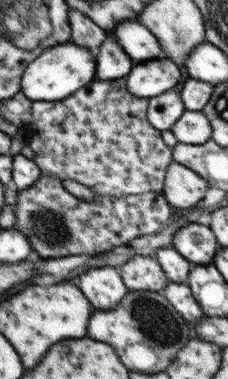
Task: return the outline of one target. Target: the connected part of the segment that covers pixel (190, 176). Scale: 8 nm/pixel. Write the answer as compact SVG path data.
M172 161L166 169L162 194L170 206L187 209L203 200L210 189L209 184L196 171Z

